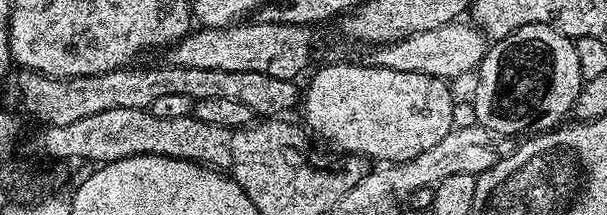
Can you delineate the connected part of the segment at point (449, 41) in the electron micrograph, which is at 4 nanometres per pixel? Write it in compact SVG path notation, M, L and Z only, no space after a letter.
M468 22L443 24L422 34L410 34L393 44L378 44L367 49L363 63L374 68L402 70L410 74L430 74L440 80L455 81L455 76L475 73L484 60L486 37L479 28Z

